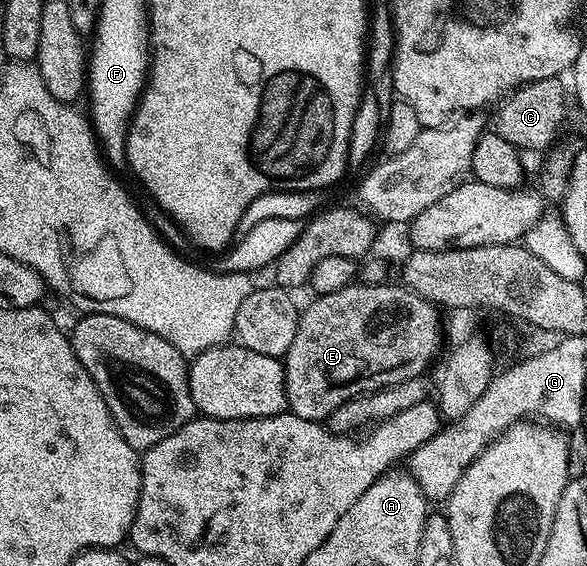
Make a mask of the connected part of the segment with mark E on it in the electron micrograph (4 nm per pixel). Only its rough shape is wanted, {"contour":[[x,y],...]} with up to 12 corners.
{"contour":[[351,284],[299,313],[289,413],[422,378],[439,307]]}

